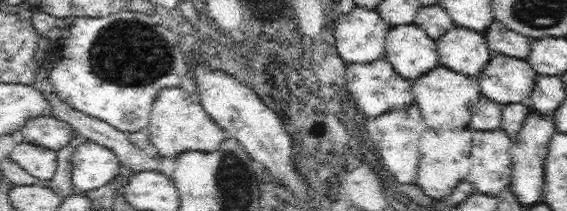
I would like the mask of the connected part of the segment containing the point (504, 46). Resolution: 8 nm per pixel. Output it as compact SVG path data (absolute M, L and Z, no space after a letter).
M493 20L483 33L493 54L519 59L526 59L529 56L532 39L507 28L502 22Z

